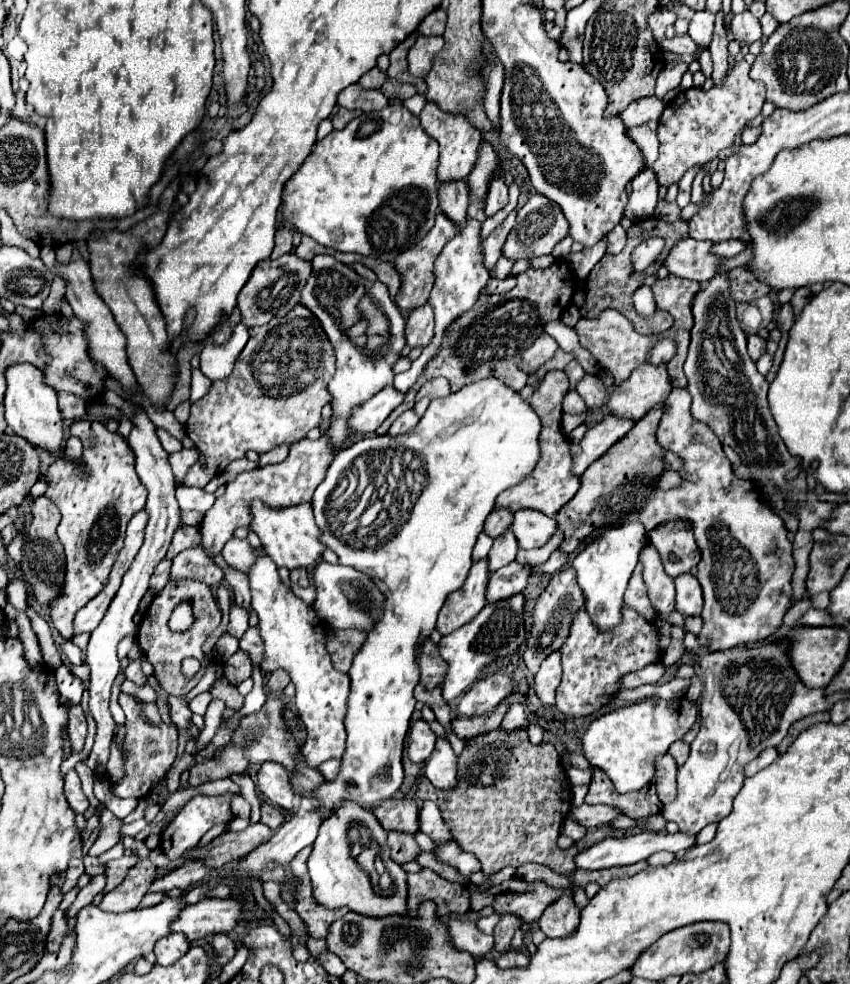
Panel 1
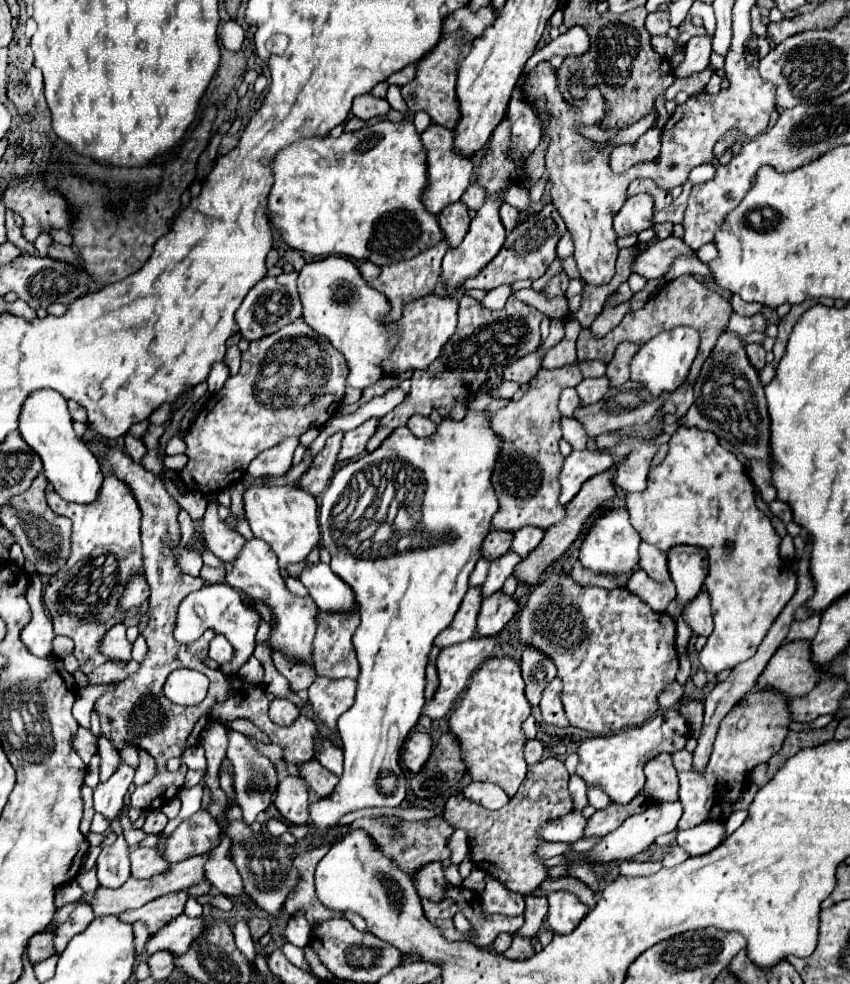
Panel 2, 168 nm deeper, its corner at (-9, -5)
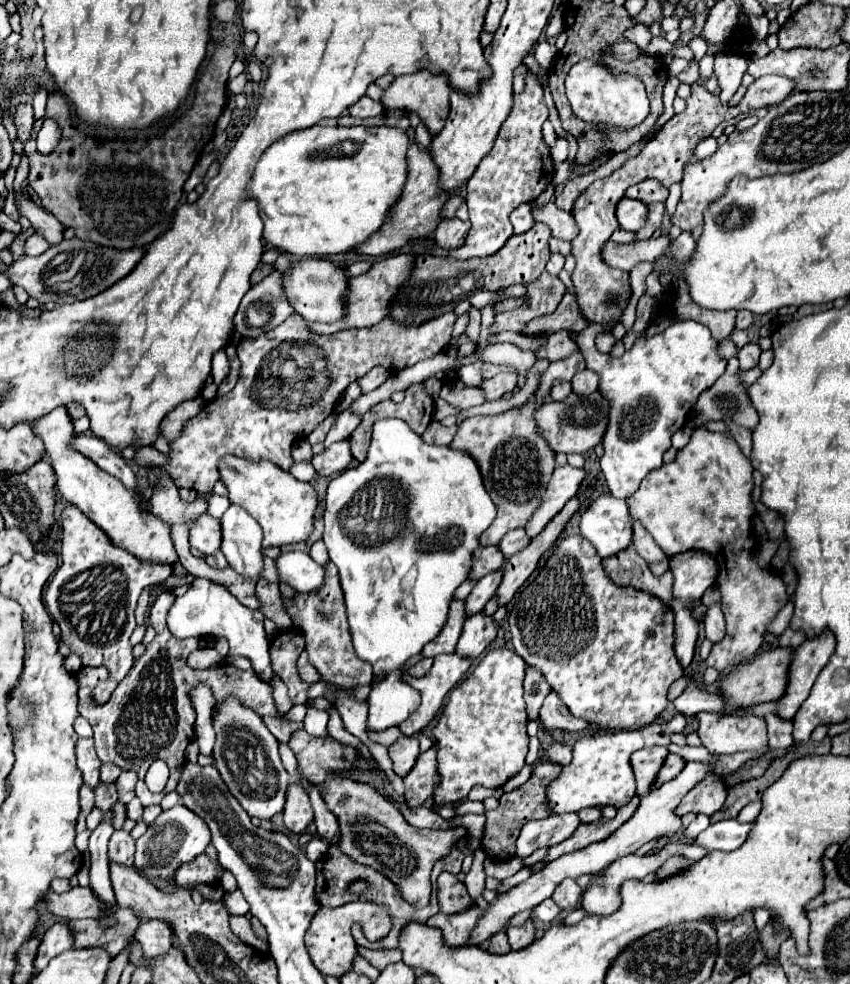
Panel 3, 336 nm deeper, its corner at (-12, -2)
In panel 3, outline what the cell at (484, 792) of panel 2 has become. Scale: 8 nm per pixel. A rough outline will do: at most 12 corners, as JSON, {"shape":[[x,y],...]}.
{"shape":[[474,786],[468,800],[484,800],[488,796],[500,798],[502,788]]}

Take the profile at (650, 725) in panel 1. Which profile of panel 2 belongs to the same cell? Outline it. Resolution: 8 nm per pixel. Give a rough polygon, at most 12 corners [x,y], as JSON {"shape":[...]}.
{"shape":[[675,709],[639,727],[585,739],[575,773],[627,805],[645,763],[683,749],[689,725]]}

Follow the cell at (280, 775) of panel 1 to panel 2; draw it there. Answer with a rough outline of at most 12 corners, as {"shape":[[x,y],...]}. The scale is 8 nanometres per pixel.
{"shape":[[287,775],[275,793],[275,807],[289,825],[309,819],[309,791]]}

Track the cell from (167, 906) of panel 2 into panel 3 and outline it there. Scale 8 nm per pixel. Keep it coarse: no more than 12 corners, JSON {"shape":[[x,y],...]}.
{"shape":[[132,908],[114,912],[114,926],[70,920],[74,948],[102,946],[112,956],[130,946],[140,926]]}

